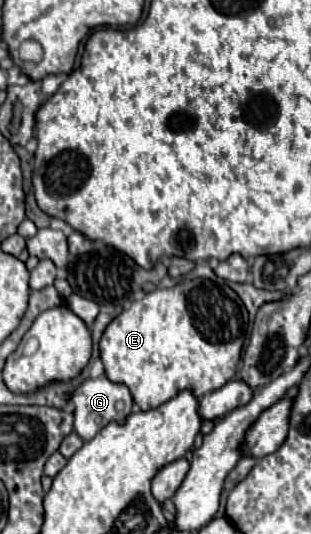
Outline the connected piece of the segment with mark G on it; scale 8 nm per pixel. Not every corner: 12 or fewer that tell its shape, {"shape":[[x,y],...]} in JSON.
{"shape":[[108,377],[74,391],[74,429],[90,441],[134,409],[128,387]]}

